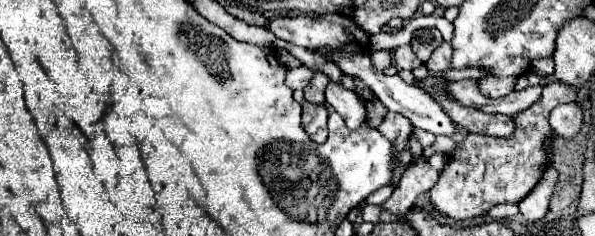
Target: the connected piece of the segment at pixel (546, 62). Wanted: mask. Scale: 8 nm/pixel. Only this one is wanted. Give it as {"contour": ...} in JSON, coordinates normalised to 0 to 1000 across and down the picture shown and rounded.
{"contour":[[[908,242],[891,267],[891,292],[894,292],[894,309],[901,309],[908,326],[921,326],[924,309],[931,309],[931,258],[928,258],[928,242]]]}

